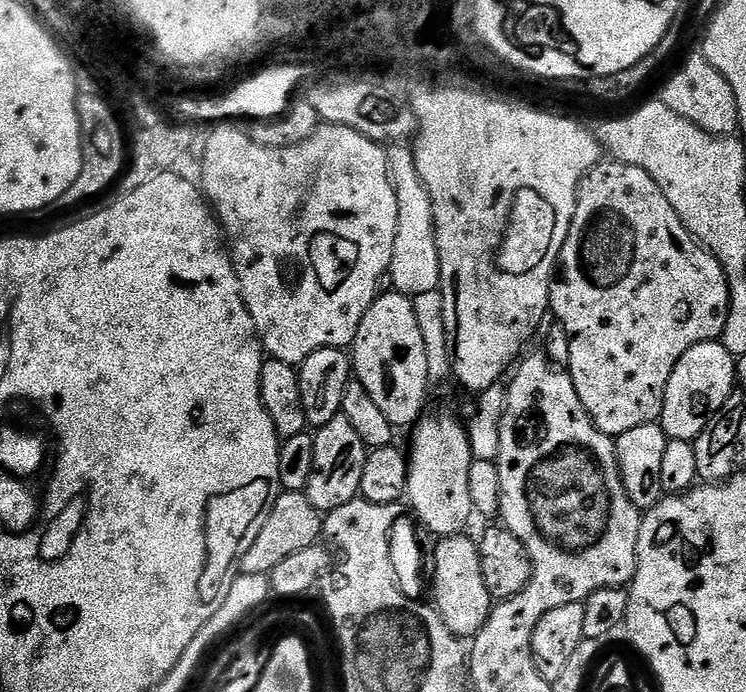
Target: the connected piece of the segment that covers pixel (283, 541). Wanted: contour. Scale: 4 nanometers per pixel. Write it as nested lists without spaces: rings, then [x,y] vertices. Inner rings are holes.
[[[307,491],[285,492],[274,502],[270,510],[270,518],[262,525],[258,538],[254,538],[254,546],[246,550],[246,554],[238,565],[239,575],[262,574],[268,576],[278,562],[290,558],[290,554],[298,554],[298,550],[306,550],[306,546],[314,546],[321,539],[324,530],[324,516],[310,502]]]

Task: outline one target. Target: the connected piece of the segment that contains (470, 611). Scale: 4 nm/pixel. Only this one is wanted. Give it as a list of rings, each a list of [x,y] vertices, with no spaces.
[[[468,534],[445,536],[436,548],[436,600],[435,607],[444,624],[457,638],[471,638],[479,632],[492,612],[492,595],[482,582],[480,549]]]

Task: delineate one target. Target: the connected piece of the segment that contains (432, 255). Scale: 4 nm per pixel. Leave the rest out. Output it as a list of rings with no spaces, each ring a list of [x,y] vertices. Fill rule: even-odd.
[[[404,142],[389,143],[386,148],[388,154],[388,177],[394,186],[394,194],[398,198],[398,230],[394,238],[394,254],[390,258],[388,275],[393,279],[393,289],[404,296],[427,294],[428,291],[440,287],[440,255],[436,241],[436,227],[432,221],[432,203],[428,197],[426,186],[416,169],[414,154],[411,147]]]

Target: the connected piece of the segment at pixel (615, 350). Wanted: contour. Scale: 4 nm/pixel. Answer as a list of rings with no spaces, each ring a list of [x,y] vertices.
[[[609,159],[607,162],[596,164],[582,178],[572,225],[564,248],[560,252],[558,275],[555,277],[552,289],[548,291],[548,302],[551,315],[553,317],[556,315],[555,323],[563,327],[570,342],[570,358],[566,371],[574,382],[574,390],[578,390],[578,398],[590,414],[594,426],[598,426],[602,434],[615,438],[626,434],[626,430],[634,430],[634,426],[657,423],[666,398],[666,382],[670,382],[670,374],[674,374],[674,366],[678,366],[682,354],[686,354],[686,350],[694,346],[711,340],[719,341],[723,337],[730,306],[730,286],[722,262],[718,262],[718,258],[714,258],[712,252],[689,234],[682,218],[674,214],[674,206],[670,206],[666,194],[658,190],[658,182],[654,182],[654,178],[646,174],[646,170],[638,170],[638,166]]]

